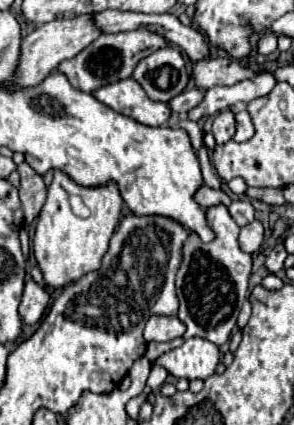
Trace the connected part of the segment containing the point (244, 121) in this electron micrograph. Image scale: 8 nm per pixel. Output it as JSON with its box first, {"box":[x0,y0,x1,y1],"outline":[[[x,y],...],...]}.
{"box":[234,111,254,141],"outline":[[[240,111],[236,113],[236,135],[234,141],[248,141],[254,135],[254,125],[252,119],[248,115],[248,111]]]}

